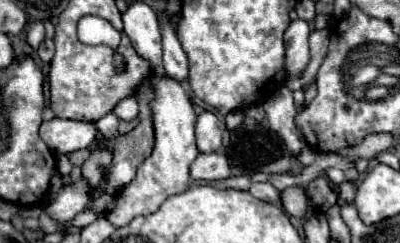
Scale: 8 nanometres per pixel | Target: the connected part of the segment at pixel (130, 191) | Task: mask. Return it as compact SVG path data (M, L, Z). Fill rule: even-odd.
M163 79L155 85L155 101L151 103L153 109L153 127L155 127L155 147L149 159L145 159L139 169L137 177L115 195L115 209L107 211L107 221L113 227L123 227L131 223L139 215L151 215L159 209L159 205L177 193L183 193L191 185L189 177L189 167L199 155L199 149L195 145L195 111L185 95L183 87L177 81Z

